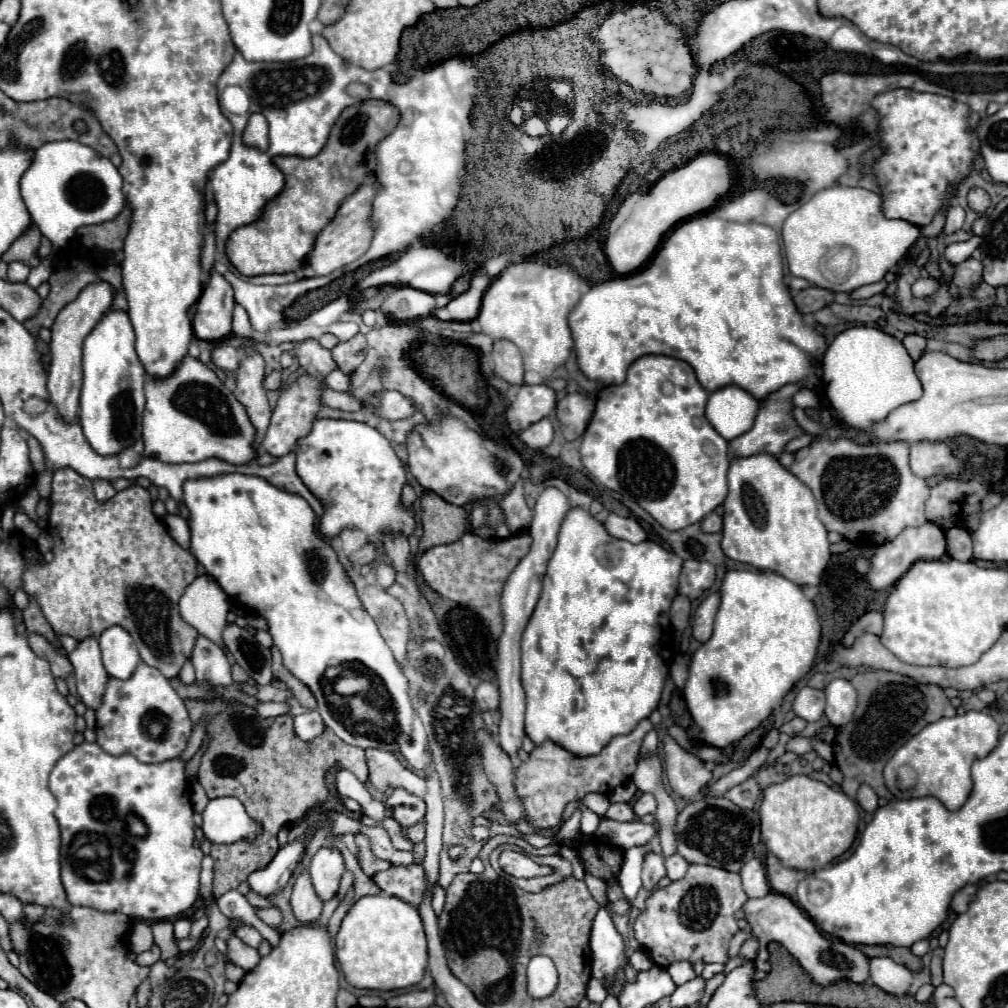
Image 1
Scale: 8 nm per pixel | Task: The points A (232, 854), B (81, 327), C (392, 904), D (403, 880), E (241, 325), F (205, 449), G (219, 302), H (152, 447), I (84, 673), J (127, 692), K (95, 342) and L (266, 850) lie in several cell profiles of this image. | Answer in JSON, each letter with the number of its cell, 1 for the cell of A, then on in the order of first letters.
{"A":1,"B":2,"C":3,"D":4,"E":5,"F":6,"G":7,"H":6,"I":8,"J":9,"K":10,"L":1}

